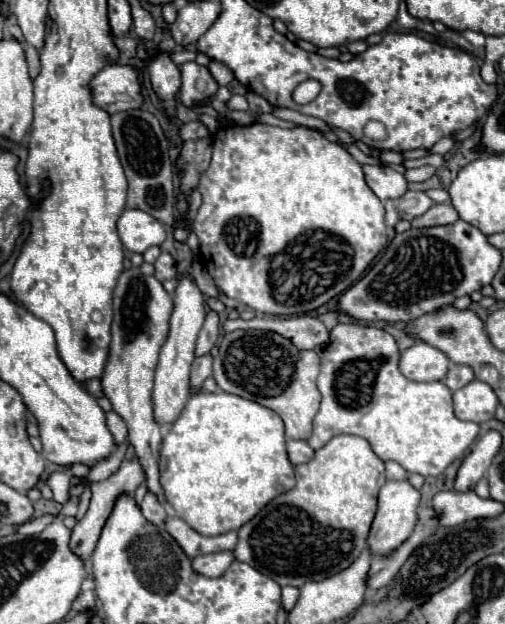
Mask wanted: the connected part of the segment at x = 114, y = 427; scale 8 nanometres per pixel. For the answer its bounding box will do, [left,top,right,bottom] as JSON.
[107,411,127,445]

